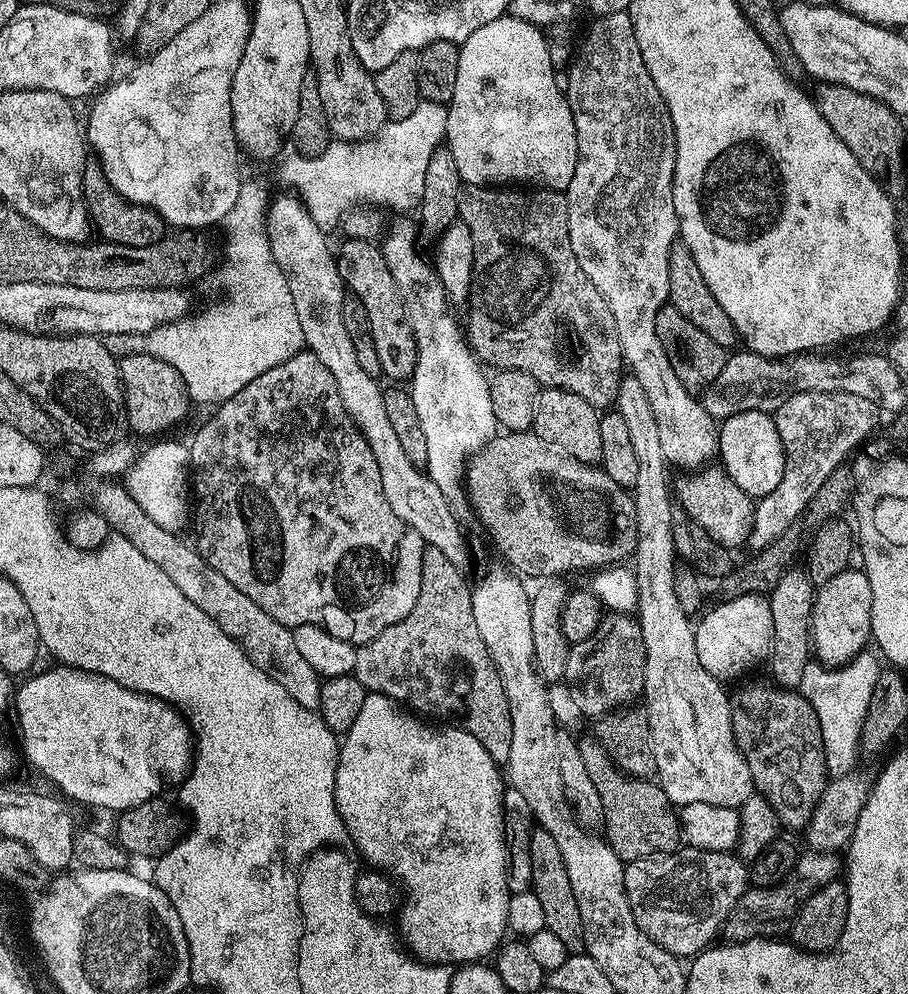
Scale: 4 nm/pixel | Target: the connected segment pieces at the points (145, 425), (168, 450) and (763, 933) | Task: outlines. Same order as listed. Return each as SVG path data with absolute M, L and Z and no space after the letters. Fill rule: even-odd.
M150 353L119 357L120 384L124 387L124 414L127 427L140 436L150 436L183 418L190 405L190 397L178 370Z
M160 440L141 451L126 473L128 493L162 526L162 530L179 533L190 524L190 461L189 445L176 440ZM189 496L189 500L188 500Z
M808 854L801 859L792 875L776 888L749 887L742 894L742 898L736 904L722 932L729 941L754 940L757 938L776 938L787 933L790 928L789 921L796 915L801 904L807 896L811 896L817 888L833 883L837 879L836 871L842 868L842 860L839 855L828 854L821 859L819 855ZM820 860L824 860L820 864ZM784 932L784 933L780 933Z

